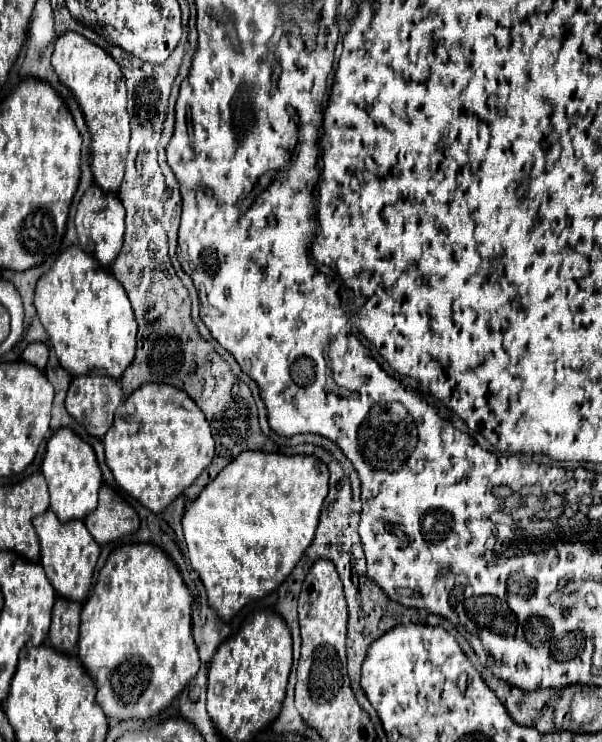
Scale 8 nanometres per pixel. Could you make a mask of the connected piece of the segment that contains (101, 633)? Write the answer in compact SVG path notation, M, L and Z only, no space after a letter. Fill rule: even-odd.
M124 544L116 548L98 574L98 582L82 608L78 658L98 688L98 702L104 714L118 720L146 720L164 710L182 686L194 678L200 668L198 648L192 638L192 602L180 572L168 556L152 544Z

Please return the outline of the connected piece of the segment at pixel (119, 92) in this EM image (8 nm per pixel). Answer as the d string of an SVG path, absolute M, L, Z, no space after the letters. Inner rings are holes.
M64 32L58 36L52 54L52 66L60 82L74 92L84 112L86 126L92 134L90 150L92 150L94 180L98 186L102 186L102 190L114 194L124 178L124 160L130 140L124 74L108 52L104 52L100 46L92 44L78 32Z

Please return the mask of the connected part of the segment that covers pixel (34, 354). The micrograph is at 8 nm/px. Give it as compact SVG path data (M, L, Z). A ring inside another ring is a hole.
M34 342L34 344L30 344L30 346L24 350L22 360L38 366L40 370L44 370L44 366L46 366L46 362L48 362L48 356L50 356L48 344L44 344L44 342Z

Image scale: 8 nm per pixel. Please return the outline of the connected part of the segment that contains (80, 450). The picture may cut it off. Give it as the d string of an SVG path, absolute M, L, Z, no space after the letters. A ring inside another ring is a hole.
M60 428L52 434L46 446L42 462L42 474L50 488L50 508L56 512L62 524L84 518L94 506L98 506L98 490L102 486L102 474L96 462L96 454L88 442L84 442L74 430Z

